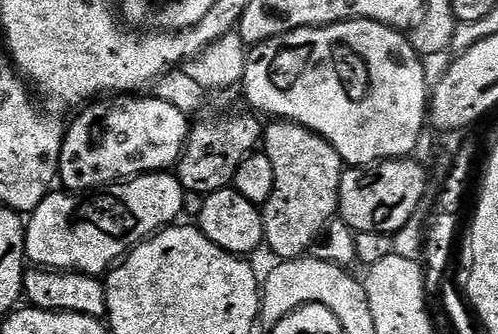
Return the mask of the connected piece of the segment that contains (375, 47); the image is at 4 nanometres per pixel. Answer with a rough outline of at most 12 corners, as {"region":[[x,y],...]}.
{"region":[[371,19],[257,44],[255,112],[343,164],[412,156],[423,56]]}

